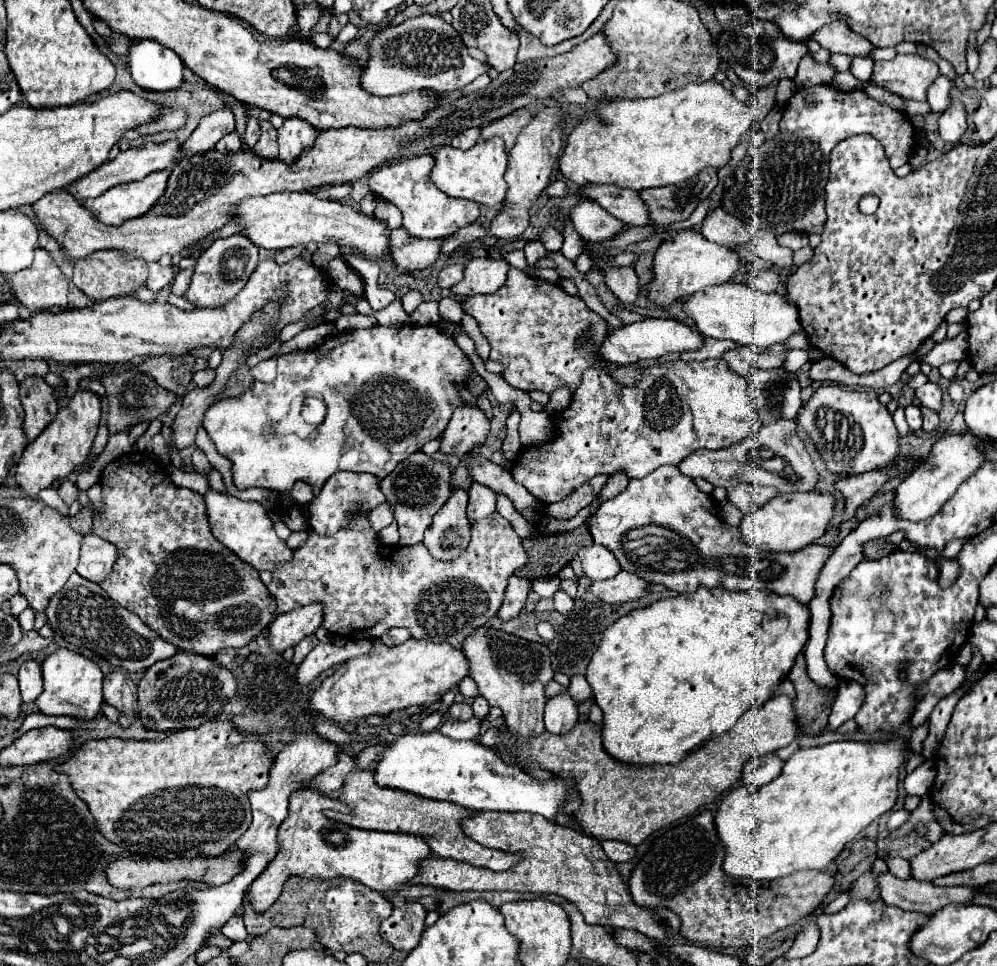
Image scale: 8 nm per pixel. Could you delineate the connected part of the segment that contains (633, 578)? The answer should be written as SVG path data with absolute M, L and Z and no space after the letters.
M621 571L613 579L593 581L591 593L605 603L625 603L625 601L637 601L643 595L647 595L649 585L651 583L647 583L645 579L639 579L639 575Z

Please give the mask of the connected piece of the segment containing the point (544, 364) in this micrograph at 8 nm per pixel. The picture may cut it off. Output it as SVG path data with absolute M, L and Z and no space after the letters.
M509 267L507 281L497 293L465 297L461 301L461 307L467 315L473 315L477 319L477 323L481 327L481 333L491 343L489 359L505 365L503 379L515 389L521 389L521 391L539 389L543 393L553 393L557 387L569 387L571 393L575 393L575 389L581 383L581 373L587 367L605 367L623 385L631 385L631 383L639 381L639 377L641 377L641 367L639 365L615 367L615 365L607 365L599 357L597 351L599 351L603 339L609 333L609 325L607 325L607 321L603 321L603 317L599 317L595 311L591 311L585 305L583 299L571 297L559 285L537 279L537 277L531 277L525 271L519 271L515 267Z

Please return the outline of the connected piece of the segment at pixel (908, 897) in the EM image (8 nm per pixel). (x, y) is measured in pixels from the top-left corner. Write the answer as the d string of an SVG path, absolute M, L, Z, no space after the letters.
M891 873L881 875L879 885L881 897L887 905L919 913L933 913L949 903L971 903L971 899L981 893L973 887L937 887L929 881L903 881L893 877Z

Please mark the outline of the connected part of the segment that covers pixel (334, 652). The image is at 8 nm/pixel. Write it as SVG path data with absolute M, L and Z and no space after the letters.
M347 641L343 647L335 647L331 643L319 643L303 659L303 663L297 667L295 681L299 685L309 685L315 677L319 677L329 667L339 665L339 663L345 663L347 659L353 659L353 657L359 657L359 651L353 645L353 641Z

